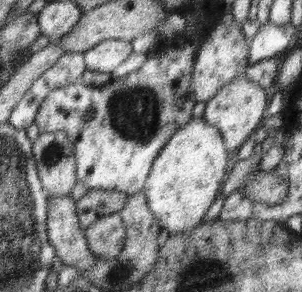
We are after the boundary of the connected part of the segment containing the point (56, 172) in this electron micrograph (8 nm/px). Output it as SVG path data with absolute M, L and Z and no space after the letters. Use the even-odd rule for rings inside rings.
M64 130L39 134L32 140L39 180L50 196L69 195L79 181L73 143Z

